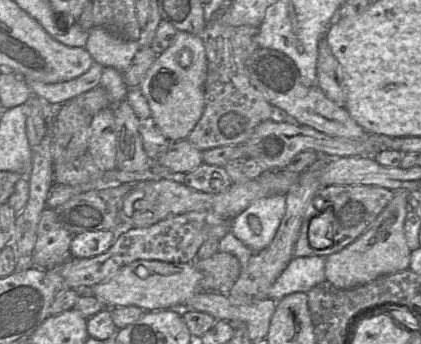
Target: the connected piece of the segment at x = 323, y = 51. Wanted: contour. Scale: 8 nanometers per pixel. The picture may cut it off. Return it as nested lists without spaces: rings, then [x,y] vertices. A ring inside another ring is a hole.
[[[325,37],[318,45],[317,85],[335,104],[345,108],[346,93],[342,69]]]

